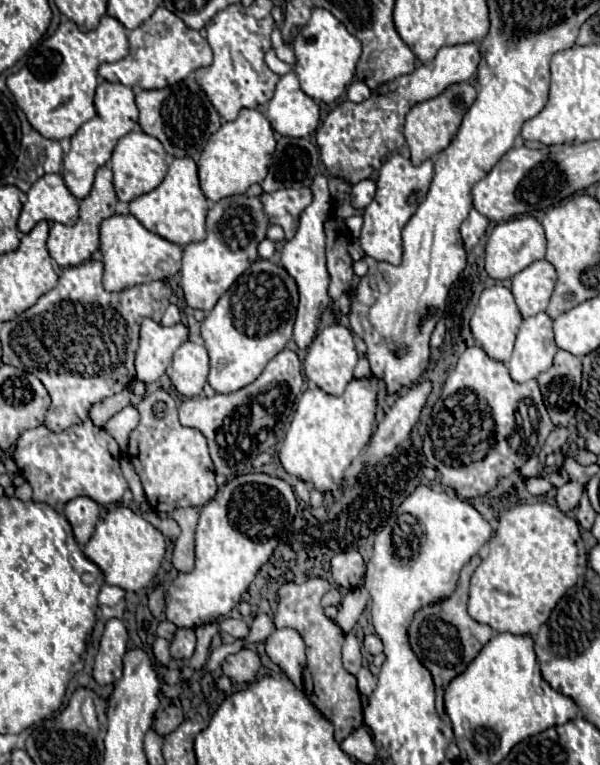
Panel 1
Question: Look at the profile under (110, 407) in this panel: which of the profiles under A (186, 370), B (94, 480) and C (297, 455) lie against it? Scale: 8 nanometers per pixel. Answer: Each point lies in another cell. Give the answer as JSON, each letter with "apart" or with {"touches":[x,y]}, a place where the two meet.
{"A":"apart","B":{"touches":[94,423]},"C":"apart"}

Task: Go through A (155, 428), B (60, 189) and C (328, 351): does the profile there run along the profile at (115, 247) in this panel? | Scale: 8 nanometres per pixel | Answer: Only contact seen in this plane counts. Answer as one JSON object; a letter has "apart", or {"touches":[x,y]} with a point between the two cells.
{"A":"apart","B":"apart","C":"apart"}

